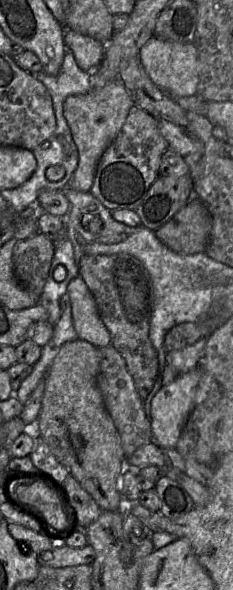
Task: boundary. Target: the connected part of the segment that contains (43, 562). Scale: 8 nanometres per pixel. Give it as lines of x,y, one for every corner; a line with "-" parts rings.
55,544
49,550
38,554
40,566
54,568
92,564
94,558
95,551
89,544
81,548
70,547
66,544

